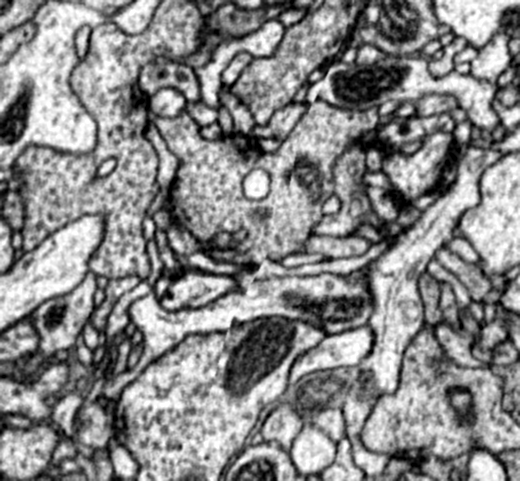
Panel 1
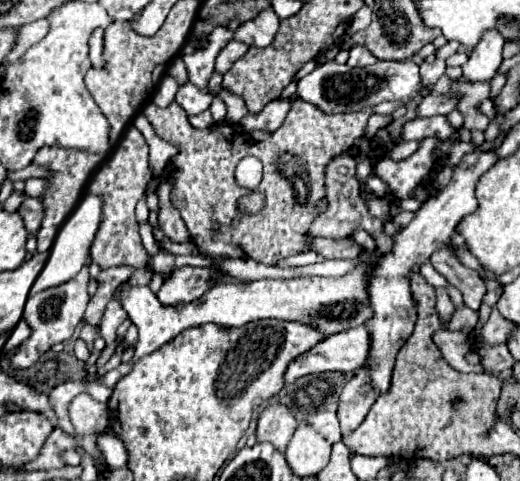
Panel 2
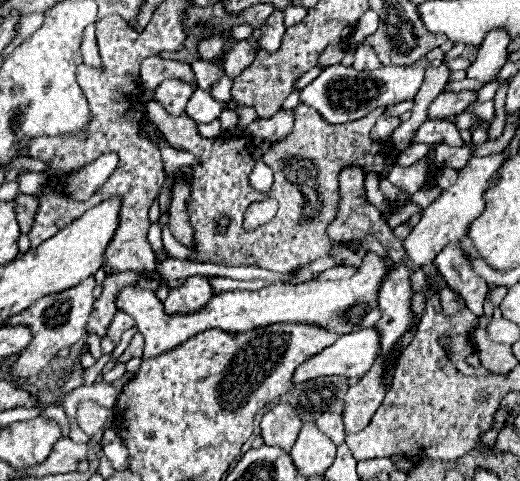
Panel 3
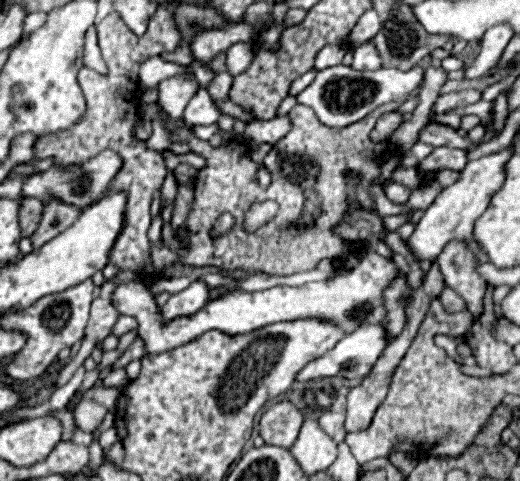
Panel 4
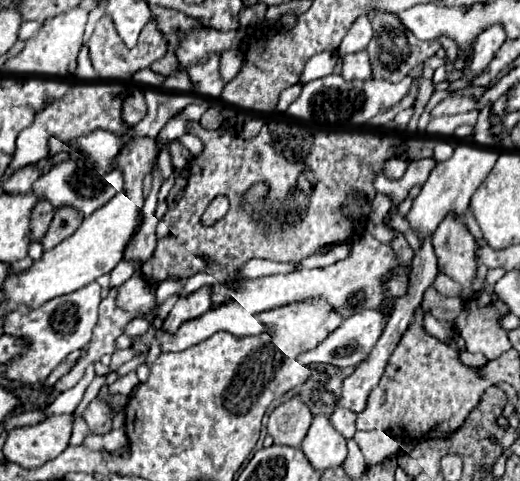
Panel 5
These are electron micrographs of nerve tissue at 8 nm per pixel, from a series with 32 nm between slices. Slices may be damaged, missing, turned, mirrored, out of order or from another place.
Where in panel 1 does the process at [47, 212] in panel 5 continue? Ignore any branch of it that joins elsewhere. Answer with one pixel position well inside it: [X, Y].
[14, 212]

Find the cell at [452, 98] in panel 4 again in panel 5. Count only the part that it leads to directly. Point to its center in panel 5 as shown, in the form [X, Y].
[453, 106]

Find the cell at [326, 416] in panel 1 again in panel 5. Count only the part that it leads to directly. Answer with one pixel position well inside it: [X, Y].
[344, 420]

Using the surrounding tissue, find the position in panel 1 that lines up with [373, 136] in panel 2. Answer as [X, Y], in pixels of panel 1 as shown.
[382, 134]

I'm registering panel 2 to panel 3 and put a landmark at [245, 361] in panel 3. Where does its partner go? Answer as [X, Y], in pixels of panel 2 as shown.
[239, 357]

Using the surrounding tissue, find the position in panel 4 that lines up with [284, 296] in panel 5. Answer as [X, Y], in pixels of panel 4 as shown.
[292, 309]

